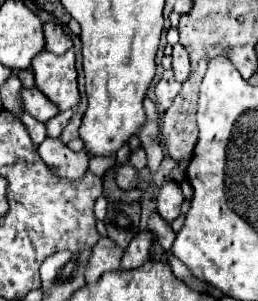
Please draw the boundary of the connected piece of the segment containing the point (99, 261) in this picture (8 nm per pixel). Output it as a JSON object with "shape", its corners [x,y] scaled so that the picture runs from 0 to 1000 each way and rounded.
{"shape":[[[384,791],[384,804],[353,831],[353,857],[329,890],[329,937],[368,944],[384,917],[415,897],[453,897],[469,884],[477,824],[461,824],[430,791]]]}

